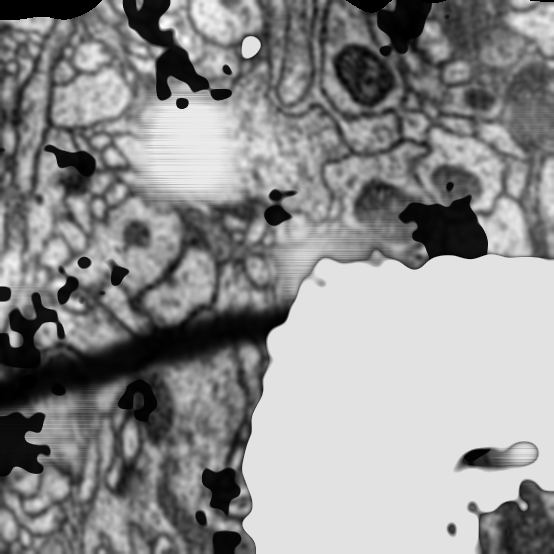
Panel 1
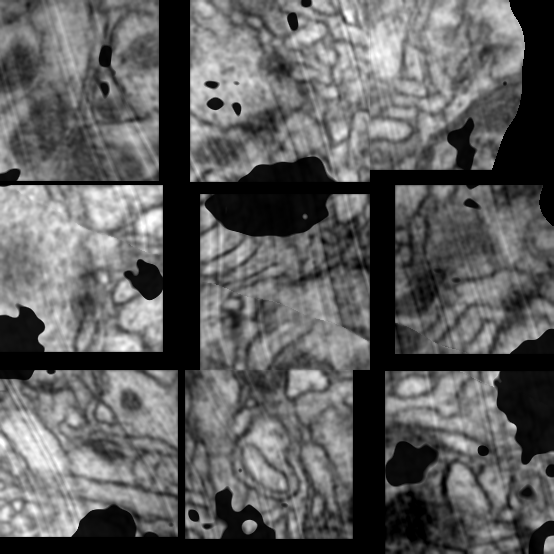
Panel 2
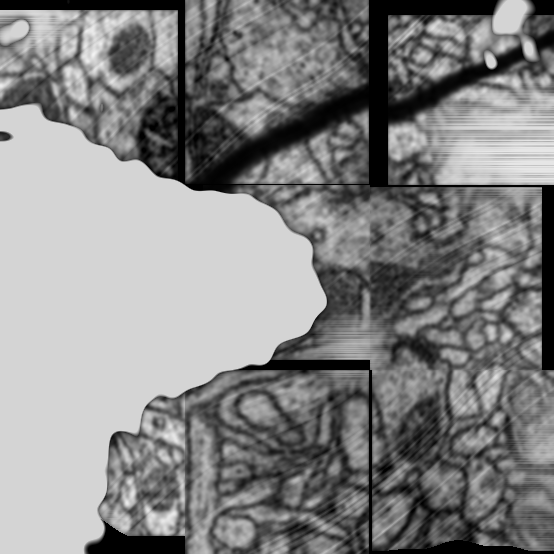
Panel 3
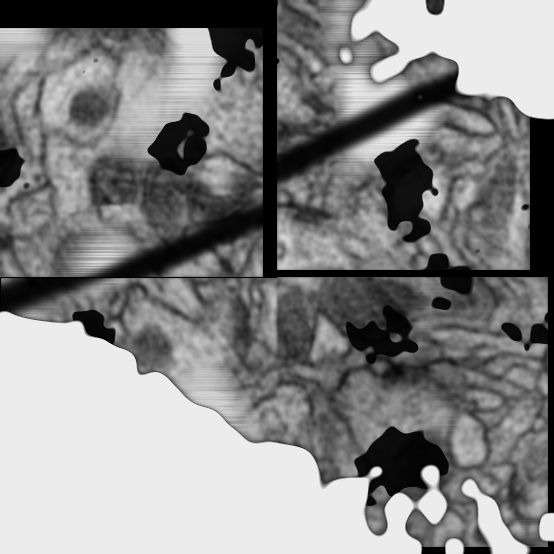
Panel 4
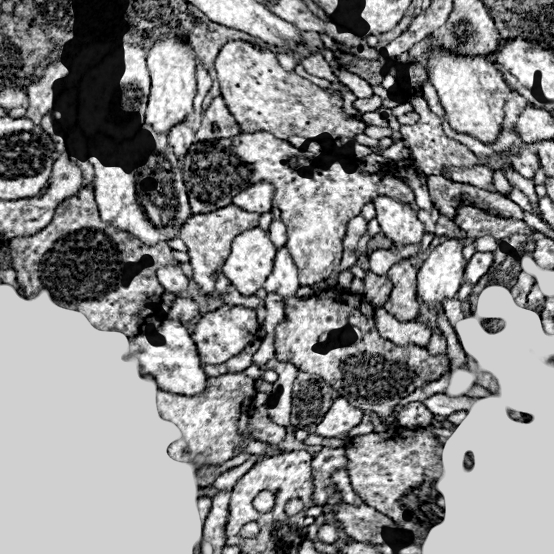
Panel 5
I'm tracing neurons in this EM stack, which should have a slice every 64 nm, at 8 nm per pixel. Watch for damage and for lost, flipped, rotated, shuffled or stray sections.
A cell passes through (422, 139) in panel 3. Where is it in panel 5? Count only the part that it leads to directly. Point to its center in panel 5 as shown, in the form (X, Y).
(398, 221)

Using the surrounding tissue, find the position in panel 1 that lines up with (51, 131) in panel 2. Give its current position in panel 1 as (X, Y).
(387, 226)

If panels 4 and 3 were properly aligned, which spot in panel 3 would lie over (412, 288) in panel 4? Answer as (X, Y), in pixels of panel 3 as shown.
(406, 266)

